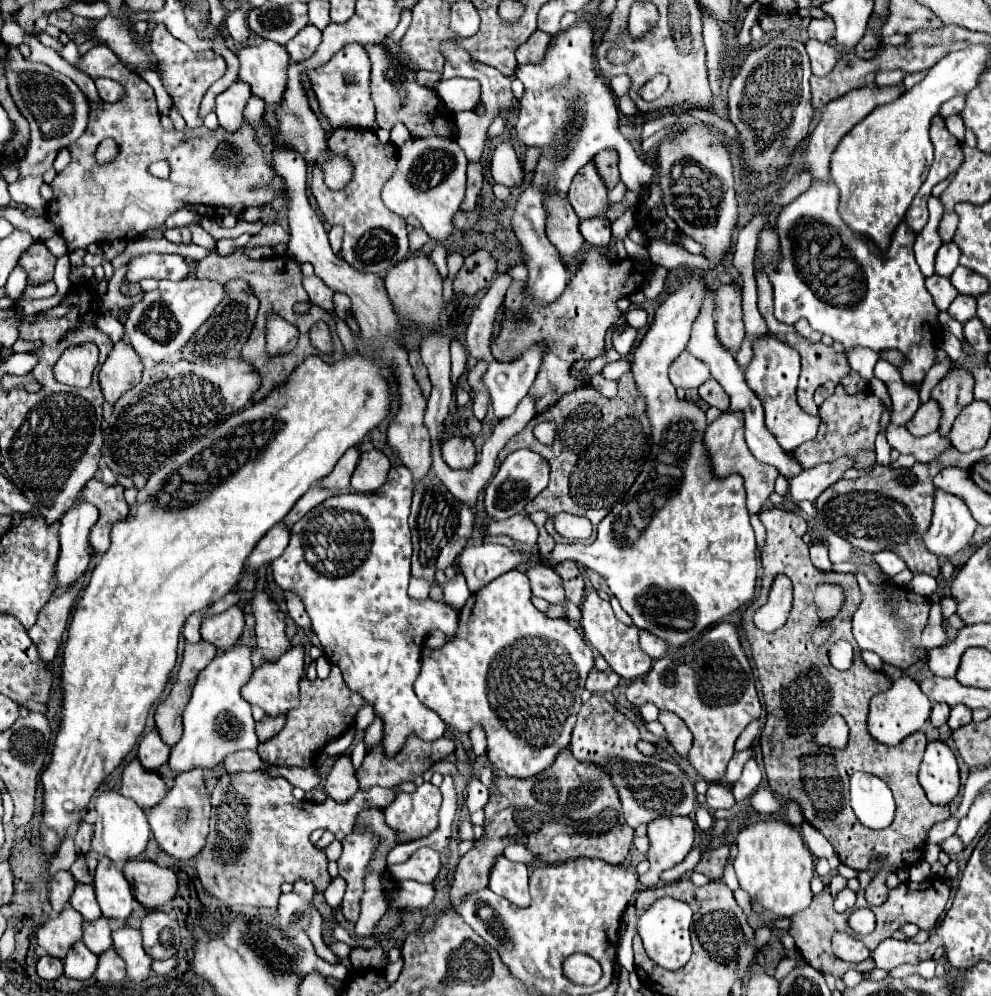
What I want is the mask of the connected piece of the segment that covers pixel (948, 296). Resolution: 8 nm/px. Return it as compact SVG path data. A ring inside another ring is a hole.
M941 275L927 277L925 285L927 285L927 291L933 295L933 301L935 301L939 311L947 311L949 305L953 303L953 299L959 295L957 289L951 285L951 281L947 277L941 277Z

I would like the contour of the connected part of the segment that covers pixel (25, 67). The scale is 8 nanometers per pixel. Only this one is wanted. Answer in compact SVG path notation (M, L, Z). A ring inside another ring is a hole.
M7 45L5 77L15 105L31 125L31 141L27 153L21 159L21 179L9 185L9 194L17 205L27 205L35 211L35 217L43 217L47 205L39 195L39 187L43 185L43 173L51 169L57 153L77 141L87 129L89 101L67 75L57 73L43 63L33 63L25 59L13 45Z

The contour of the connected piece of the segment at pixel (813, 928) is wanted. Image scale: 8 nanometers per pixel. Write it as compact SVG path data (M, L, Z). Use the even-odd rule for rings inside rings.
M826 886L819 895L813 897L811 907L807 907L805 911L799 911L797 915L791 917L793 925L791 925L789 933L793 935L795 945L799 947L801 955L807 959L807 963L813 965L815 969L819 969L821 973L833 973L835 977L843 977L843 973L845 973L847 969L871 971L871 969L875 967L875 963L873 963L871 957L869 957L867 961L861 961L861 963L845 963L845 961L841 961L839 957L833 955L833 949L831 949L831 937L833 937L833 933L837 933L837 931L843 931L843 933L852 932L852 930L847 927L849 913L837 913L833 908L833 901L830 889Z

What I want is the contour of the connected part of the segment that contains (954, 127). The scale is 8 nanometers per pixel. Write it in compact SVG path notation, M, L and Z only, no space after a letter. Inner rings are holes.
M955 115L955 117L947 117L947 119L945 119L945 125L947 125L947 129L949 129L959 141L963 141L965 125L963 125L963 119L961 119L959 115Z

